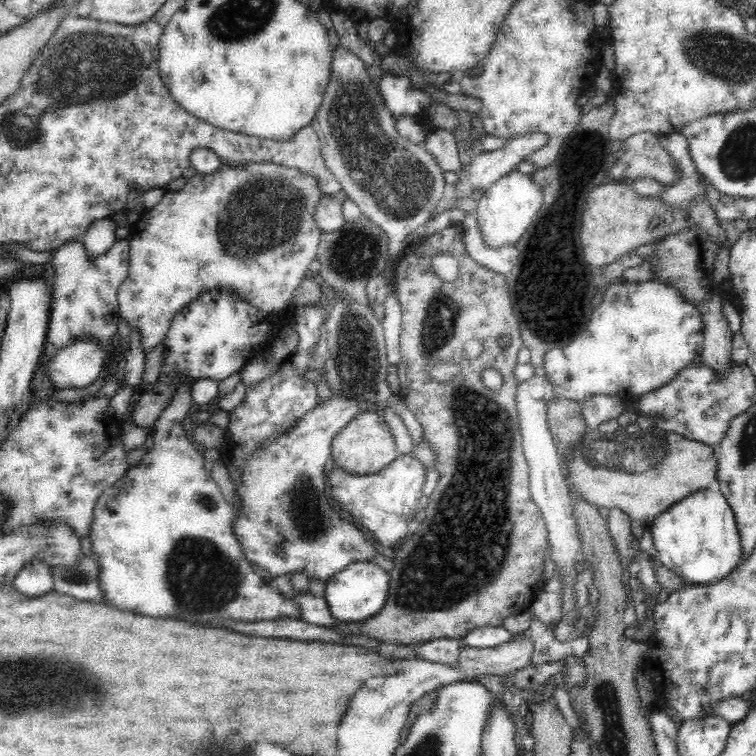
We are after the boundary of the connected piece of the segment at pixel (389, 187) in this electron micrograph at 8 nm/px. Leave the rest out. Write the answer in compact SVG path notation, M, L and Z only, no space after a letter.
M338 46L333 52L331 68L332 78L330 78L330 84L328 84L326 92L324 93L322 101L323 105L316 113L311 125L315 128L316 134L319 135L326 166L332 171L332 174L336 175L336 178L340 181L344 192L346 192L348 198L356 204L356 207L360 209L361 214L367 217L371 222L378 225L386 233L389 240L388 254L390 255L390 258L394 260L406 248L406 246L402 245L404 238L406 238L411 232L418 231L420 227L424 226L424 224L428 222L431 218L430 215L432 214L434 207L438 204L438 201L444 197L443 195L446 193L447 185L445 184L443 170L439 167L439 164L435 162L435 158L428 153L426 149L424 149L423 144L414 144L398 134L396 128L397 120L394 119L394 117L390 114L390 111L386 109L386 105L384 105L384 101L382 100L382 95L380 95L379 89L376 90L376 86L372 83L372 80L366 71L367 67L364 63L362 63L362 60L358 59L356 55L350 53L344 47Z

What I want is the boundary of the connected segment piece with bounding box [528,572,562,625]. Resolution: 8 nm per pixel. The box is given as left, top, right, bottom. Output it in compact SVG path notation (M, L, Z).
M554 573L554 577L541 590L535 598L530 602L529 612L535 614L543 624L548 622L560 621L560 579L558 573Z

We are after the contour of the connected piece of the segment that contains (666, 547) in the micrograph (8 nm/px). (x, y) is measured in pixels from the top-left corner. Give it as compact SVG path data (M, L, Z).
M715 487L692 494L658 514L648 526L658 561L688 584L712 584L726 578L741 560L740 535L728 501Z

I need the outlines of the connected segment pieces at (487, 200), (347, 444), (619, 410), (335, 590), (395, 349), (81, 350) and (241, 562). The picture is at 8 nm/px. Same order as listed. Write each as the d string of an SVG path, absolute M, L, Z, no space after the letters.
M516 170L502 175L477 200L474 216L478 223L478 233L484 241L484 245L492 249L499 249L502 245L516 246L540 211L541 202L542 193L530 175L522 174Z
M379 411L358 414L331 443L331 457L335 467L351 476L372 476L380 474L384 467L394 462L400 455L391 428L384 422Z
M606 395L588 397L580 405L586 427L590 430L598 430L602 424L610 422L610 420L618 420L619 416L630 408L618 397L608 397Z
M356 562L344 566L338 574L332 574L325 582L324 599L328 614L339 622L362 622L372 618L386 602L389 574L382 567L369 562Z
M389 292L385 299L385 313L381 319L384 327L385 345L387 348L387 359L389 364L398 364L400 360L401 350L399 347L399 336L401 332L400 326L400 303L398 303L397 295Z
M74 341L48 364L48 376L54 388L84 388L100 376L103 358L104 350L96 343Z
M182 385L177 390L180 393L172 398L155 423L154 448L116 486L105 490L95 506L89 538L91 556L98 565L103 602L145 617L190 620L206 626L226 619L244 623L280 616L298 619L300 613L292 598L274 593L247 560L233 529L237 513L226 503L221 489L204 467L203 456L183 430L182 422L195 404L191 392Z

